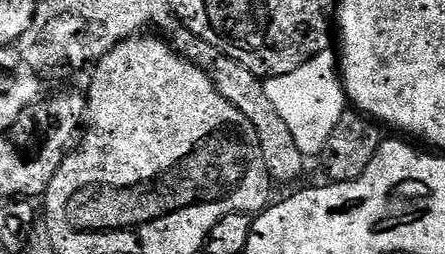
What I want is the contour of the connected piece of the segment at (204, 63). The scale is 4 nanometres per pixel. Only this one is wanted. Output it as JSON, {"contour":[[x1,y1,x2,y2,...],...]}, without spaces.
{"contour":[[176,26,176,31,169,35,170,42,179,54,184,55,191,63,206,69,211,79,215,82,215,88,225,97,227,101,245,113,257,129,257,137,261,141,261,154,265,157,265,165,269,169,272,180,287,183,290,179,295,179,303,171,303,151,299,148,299,143,295,140,292,124,281,121,277,109,269,101,269,93,265,93,263,88,264,80,260,76,253,74,241,61,233,61,229,56,222,54,213,45,209,45,201,37,197,37,186,27]]}

